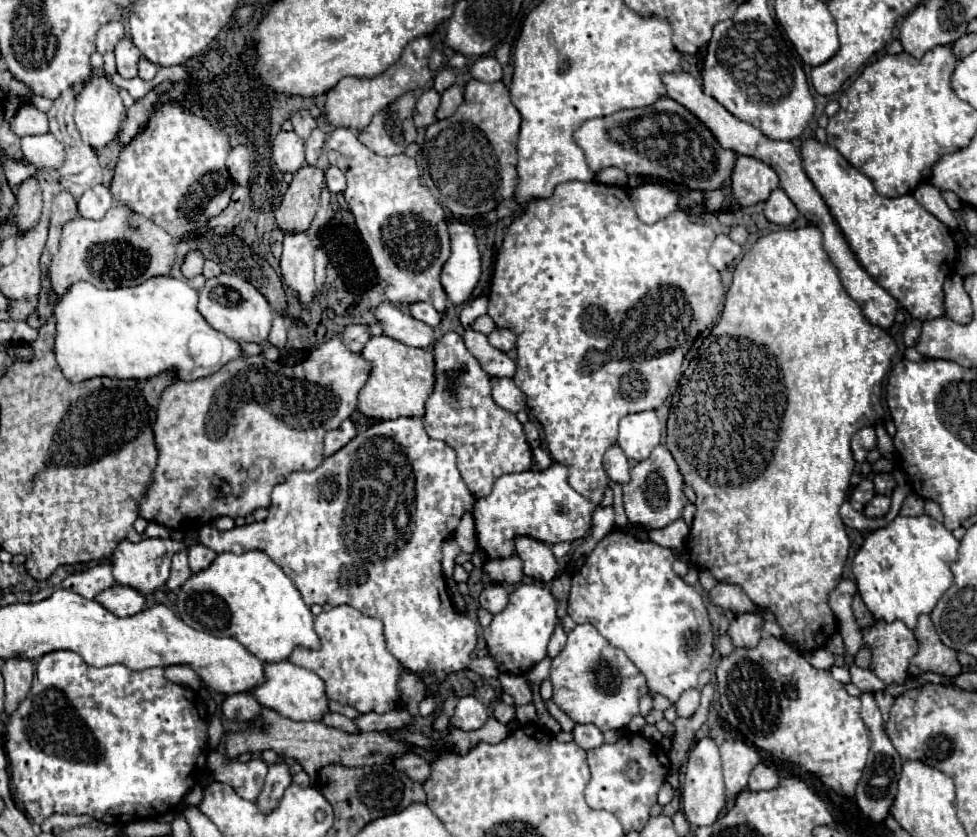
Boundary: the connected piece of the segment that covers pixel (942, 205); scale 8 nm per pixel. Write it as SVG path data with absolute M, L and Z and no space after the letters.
M920 184L920 186L914 190L914 198L918 198L918 202L920 202L928 212L932 212L942 224L946 224L952 232L958 228L958 220L956 220L954 212L946 206L946 202L942 200L940 192L934 190L934 186L930 186L930 184Z

